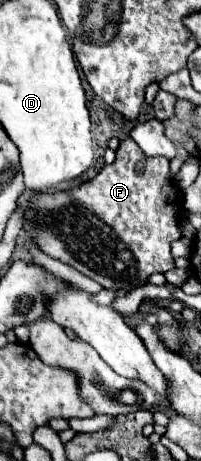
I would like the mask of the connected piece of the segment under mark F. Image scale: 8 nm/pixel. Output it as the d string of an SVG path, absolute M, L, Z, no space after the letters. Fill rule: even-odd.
M126 138L116 150L116 160L106 164L90 182L66 192L46 192L42 196L34 194L28 210L24 212L24 230L48 256L76 268L104 288L130 292L136 288L136 280L148 280L146 276L152 276L154 272L168 272L174 268L170 244L182 236L178 230L178 216L184 198L176 184L168 178L168 164L170 162L166 158L144 156L140 146L132 138ZM140 160L146 160L144 172L136 170Z

